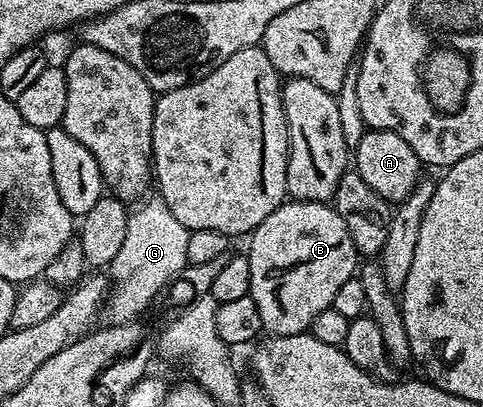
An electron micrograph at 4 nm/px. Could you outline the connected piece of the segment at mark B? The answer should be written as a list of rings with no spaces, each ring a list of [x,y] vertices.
[[[285,201],[251,231],[248,241],[248,293],[254,305],[258,305],[258,315],[269,336],[305,334],[314,317],[332,306],[338,289],[358,271],[350,229],[346,229],[346,221],[328,203]]]

